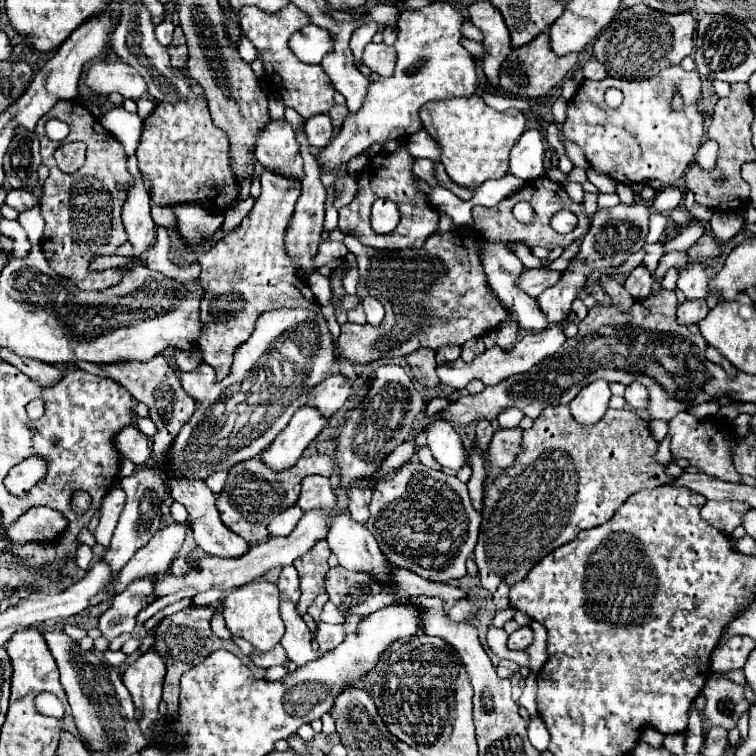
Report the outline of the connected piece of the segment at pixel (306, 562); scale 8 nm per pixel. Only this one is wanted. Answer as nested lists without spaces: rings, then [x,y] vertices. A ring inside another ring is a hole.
[[[321,539],[315,543],[313,549],[309,549],[305,555],[295,559],[295,569],[301,579],[301,599],[297,603],[299,615],[305,615],[311,603],[325,593],[325,573],[329,569],[327,557],[331,555],[331,549],[327,547],[327,541]]]

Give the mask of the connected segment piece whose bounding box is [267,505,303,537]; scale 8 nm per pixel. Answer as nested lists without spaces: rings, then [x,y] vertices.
[[[295,505],[295,507],[289,507],[287,511],[283,511],[283,513],[279,513],[271,523],[269,523],[269,535],[271,537],[285,537],[285,535],[289,535],[293,529],[295,529],[295,525],[297,525],[297,521],[301,519],[301,511],[299,511],[299,507]]]

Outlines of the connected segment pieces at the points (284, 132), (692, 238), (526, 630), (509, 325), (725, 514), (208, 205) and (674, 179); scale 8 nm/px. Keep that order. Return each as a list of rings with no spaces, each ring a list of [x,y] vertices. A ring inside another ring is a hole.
[[[271,119],[255,135],[255,157],[263,167],[275,171],[285,169],[287,175],[303,179],[303,159],[299,155],[299,143],[295,139],[293,127],[287,119]]]
[[[688,223],[681,234],[665,244],[665,253],[669,253],[672,250],[687,250],[699,240],[704,232],[705,229],[700,223]]]
[[[529,625],[525,627],[519,627],[515,633],[509,635],[509,641],[507,641],[507,647],[509,649],[519,649],[519,651],[525,651],[533,641],[533,631]]]
[[[511,315],[511,319],[507,319],[507,323],[501,323],[501,327],[497,329],[497,345],[501,349],[511,349],[513,343],[517,341],[519,337],[519,323],[517,319]]]
[[[707,501],[701,509],[701,515],[711,525],[717,525],[725,535],[731,535],[731,531],[741,525],[743,511],[747,511],[745,501]]]
[[[191,95],[183,103],[157,103],[155,111],[143,121],[141,143],[137,147],[139,169],[151,183],[151,199],[155,205],[173,207],[181,203],[197,203],[211,213],[225,213],[239,197],[239,181],[231,169],[231,143],[223,129],[215,127],[201,95]]]
[[[681,65],[667,67],[645,81],[627,81],[607,77],[603,81],[583,81],[573,95],[567,121],[563,125],[563,141],[577,143],[589,165],[617,183],[649,183],[653,179],[663,185],[677,185],[705,135],[705,115],[699,111],[701,77],[697,71],[685,71]],[[607,87],[623,91],[625,99],[619,109],[609,109],[603,101]],[[679,93],[685,101],[683,111],[671,111],[671,97]]]

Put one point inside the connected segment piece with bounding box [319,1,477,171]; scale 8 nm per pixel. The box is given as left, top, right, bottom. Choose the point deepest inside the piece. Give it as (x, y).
(432, 64)

